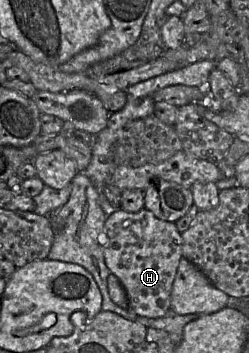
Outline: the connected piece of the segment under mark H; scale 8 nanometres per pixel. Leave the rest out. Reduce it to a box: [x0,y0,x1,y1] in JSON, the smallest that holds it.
[101,208,183,317]

